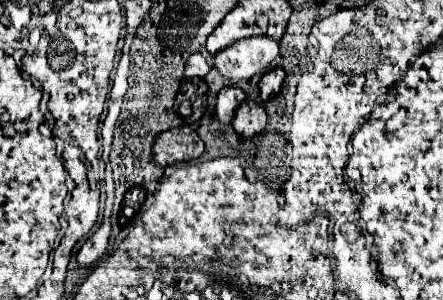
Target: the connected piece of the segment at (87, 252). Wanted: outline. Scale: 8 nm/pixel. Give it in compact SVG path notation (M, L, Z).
M105 169L105 209L103 213L103 221L101 227L81 245L81 249L77 251L77 263L79 265L91 265L93 261L97 261L105 249L107 249L107 239L109 239L112 225L111 214L115 199L115 183L113 183L113 175Z

